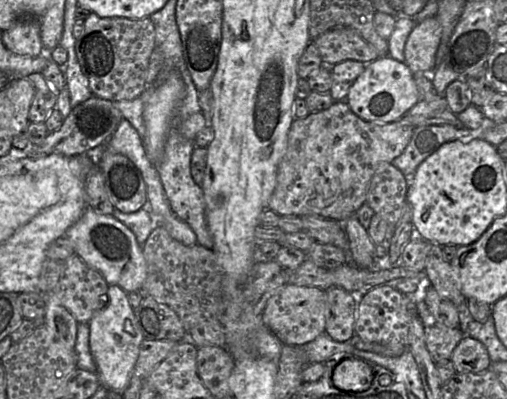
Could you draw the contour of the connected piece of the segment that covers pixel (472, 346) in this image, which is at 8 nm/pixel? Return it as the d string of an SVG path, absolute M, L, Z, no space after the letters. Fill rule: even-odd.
M467 335L455 347L451 360L459 373L480 373L490 369L491 365L486 347Z

